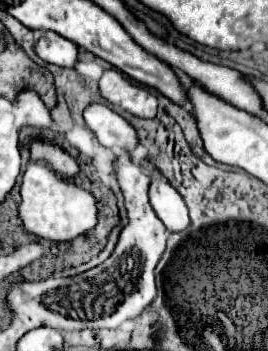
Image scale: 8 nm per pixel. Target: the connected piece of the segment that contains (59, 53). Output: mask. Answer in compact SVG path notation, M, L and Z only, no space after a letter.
M45 32L35 46L35 52L39 54L41 60L55 66L63 66L63 68L73 68L79 60L77 44L65 40L55 32Z

